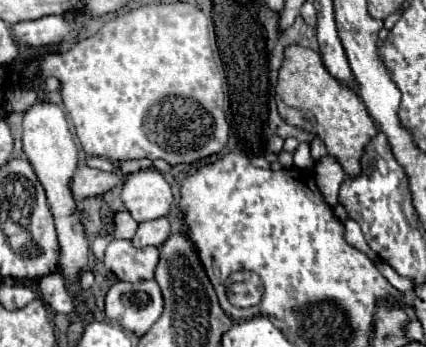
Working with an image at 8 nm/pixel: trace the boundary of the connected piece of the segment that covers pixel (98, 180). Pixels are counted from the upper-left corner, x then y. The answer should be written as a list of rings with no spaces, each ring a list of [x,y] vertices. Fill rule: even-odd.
[[[79,167],[75,171],[71,191],[75,193],[75,199],[81,201],[85,197],[103,195],[103,193],[115,189],[119,183],[121,183],[121,177],[117,173],[91,169],[91,167]]]

